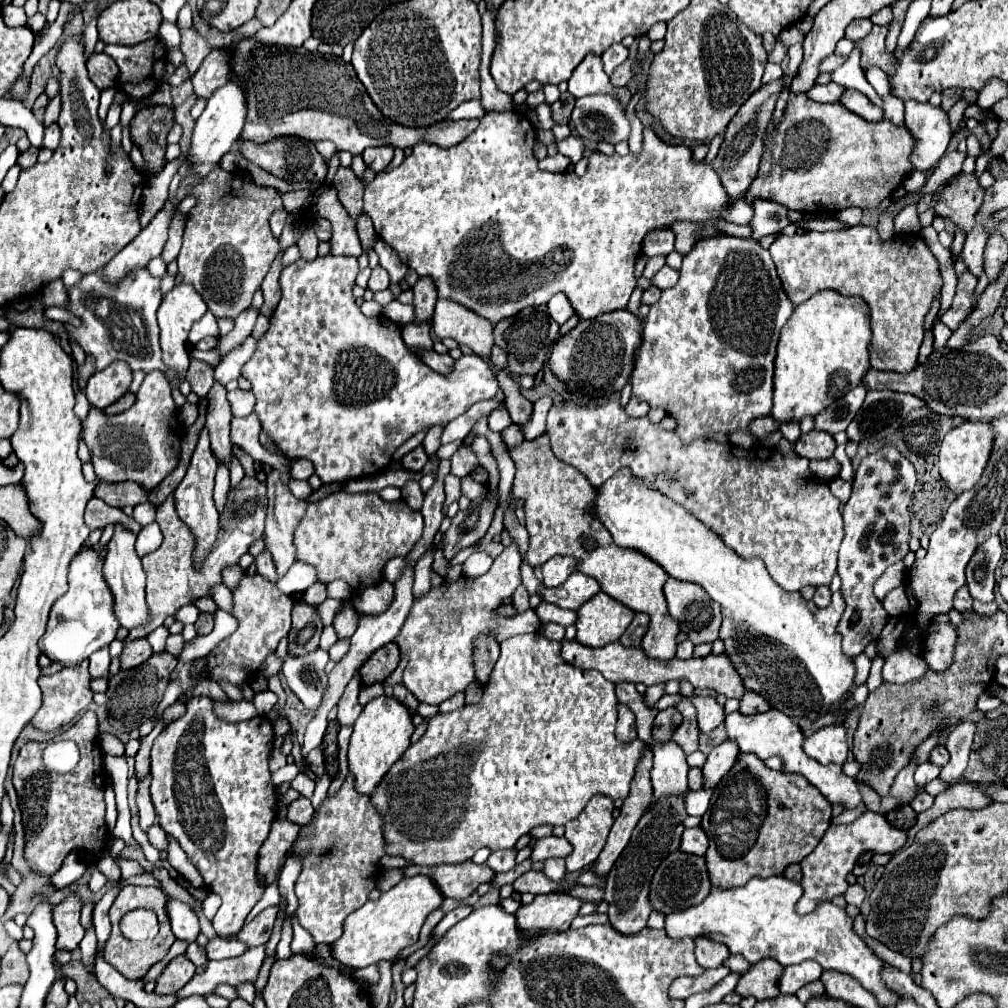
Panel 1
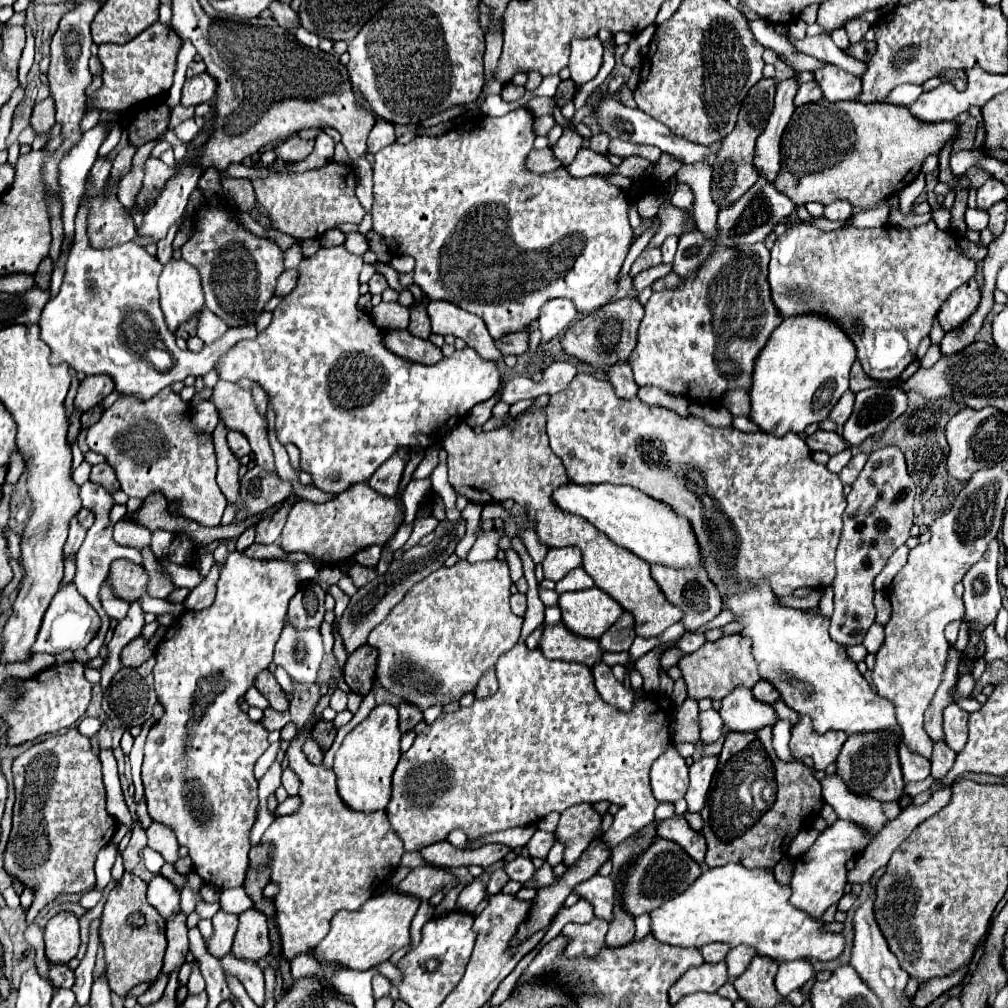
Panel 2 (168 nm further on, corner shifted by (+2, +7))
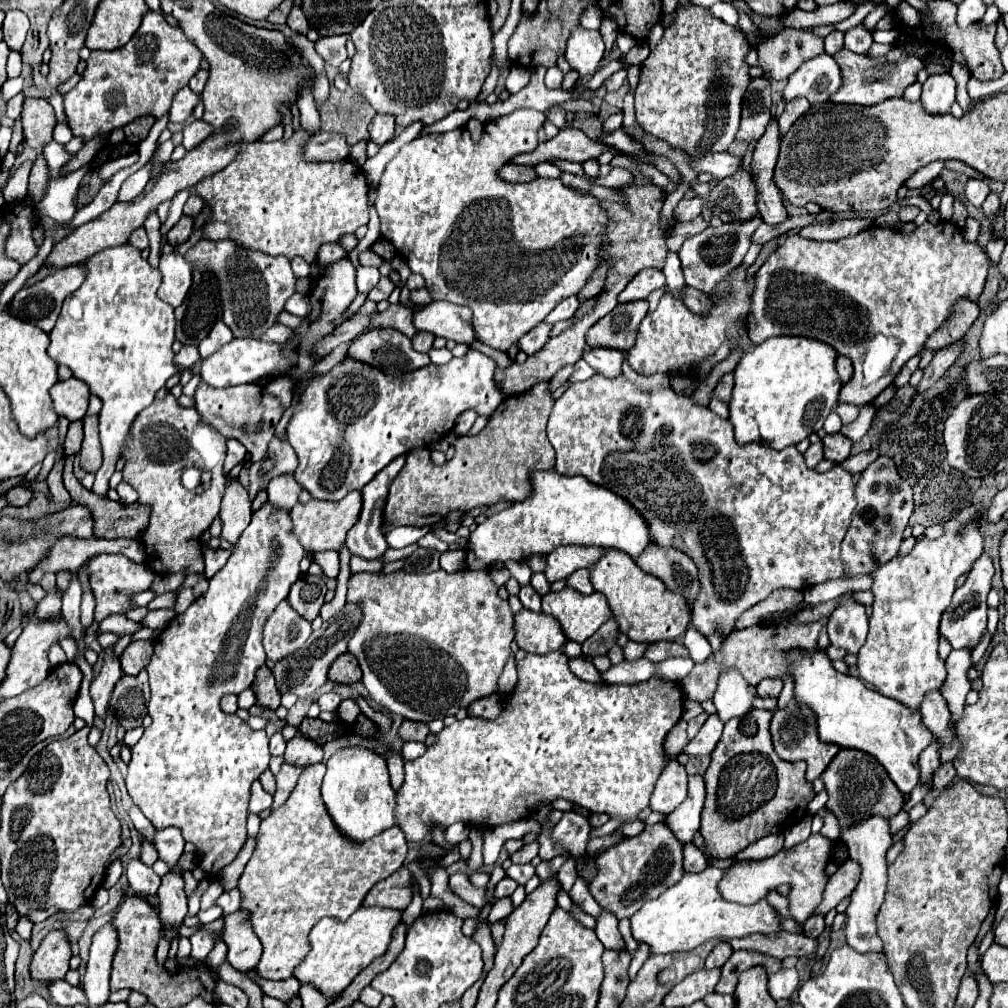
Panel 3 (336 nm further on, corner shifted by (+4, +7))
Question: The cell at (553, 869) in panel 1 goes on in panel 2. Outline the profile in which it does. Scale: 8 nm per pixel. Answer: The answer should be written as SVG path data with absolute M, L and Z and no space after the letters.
M556 840L554 842L554 846L552 846L552 852L548 854L548 858L546 858L546 862L554 868L554 866L558 866L558 864L562 864L562 850L564 850L564 846L562 846L562 842L560 840Z

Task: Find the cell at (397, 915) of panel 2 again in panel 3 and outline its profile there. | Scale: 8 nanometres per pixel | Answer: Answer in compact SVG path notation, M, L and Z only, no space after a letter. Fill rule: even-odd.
M358 908L346 922L336 918L322 918L310 932L310 952L294 970L294 978L300 984L310 984L326 998L334 998L376 958L380 958L390 944L392 930L400 922L400 910L388 908ZM336 992L336 994L334 994Z

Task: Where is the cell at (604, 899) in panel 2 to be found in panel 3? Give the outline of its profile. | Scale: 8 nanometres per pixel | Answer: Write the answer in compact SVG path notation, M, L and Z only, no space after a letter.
M602 910L600 922L596 924L596 936L600 938L600 942L604 944L606 950L624 950L626 948L624 938L618 932L618 920L616 920L616 916L606 912L606 910Z

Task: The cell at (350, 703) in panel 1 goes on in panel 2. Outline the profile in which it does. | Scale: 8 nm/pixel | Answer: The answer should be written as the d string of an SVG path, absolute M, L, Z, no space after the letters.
M338 688L332 694L332 698L330 698L330 708L334 708L336 712L342 712L346 708L346 700L348 700L348 692L344 692L344 690Z

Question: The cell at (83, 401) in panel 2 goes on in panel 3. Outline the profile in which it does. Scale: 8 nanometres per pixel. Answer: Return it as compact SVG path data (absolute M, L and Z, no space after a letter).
M68 378L64 382L56 382L50 388L50 398L52 398L54 412L58 416L68 418L70 422L80 420L86 414L88 396L90 396L88 386L82 384L82 380L78 380L78 378Z

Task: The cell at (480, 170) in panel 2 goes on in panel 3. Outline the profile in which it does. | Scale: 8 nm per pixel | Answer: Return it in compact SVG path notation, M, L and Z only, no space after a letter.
M516 110L512 114L506 114L502 118L496 118L488 124L484 124L484 134L482 140L478 144L472 142L470 132L466 128L460 130L452 130L452 132L444 132L444 134L428 134L428 136L418 136L414 138L410 144L402 146L398 156L392 158L382 174L382 180L378 184L378 198L376 198L376 210L380 216L380 224L382 224L382 236L394 244L394 248L398 250L398 254L408 262L410 270L424 276L426 280L426 288L432 294L434 300L448 300L452 304L460 304L460 306L468 306L472 310L472 328L474 328L474 336L476 340L480 340L482 344L494 348L494 350L502 350L506 352L512 344L516 344L526 332L530 332L534 326L538 326L546 314L550 314L550 310L564 300L570 294L578 294L582 290L582 286L588 282L590 274L598 268L598 262L602 260L598 254L602 252L602 240L604 240L604 228L608 226L608 214L600 208L598 200L590 194L582 194L576 192L568 186L564 186L560 180L552 180L552 178L534 178L530 182L524 184L510 184L510 182L502 182L498 178L498 168L502 168L512 156L520 154L520 152L532 152L538 146L538 130L542 128L546 120L544 112L538 110Z

